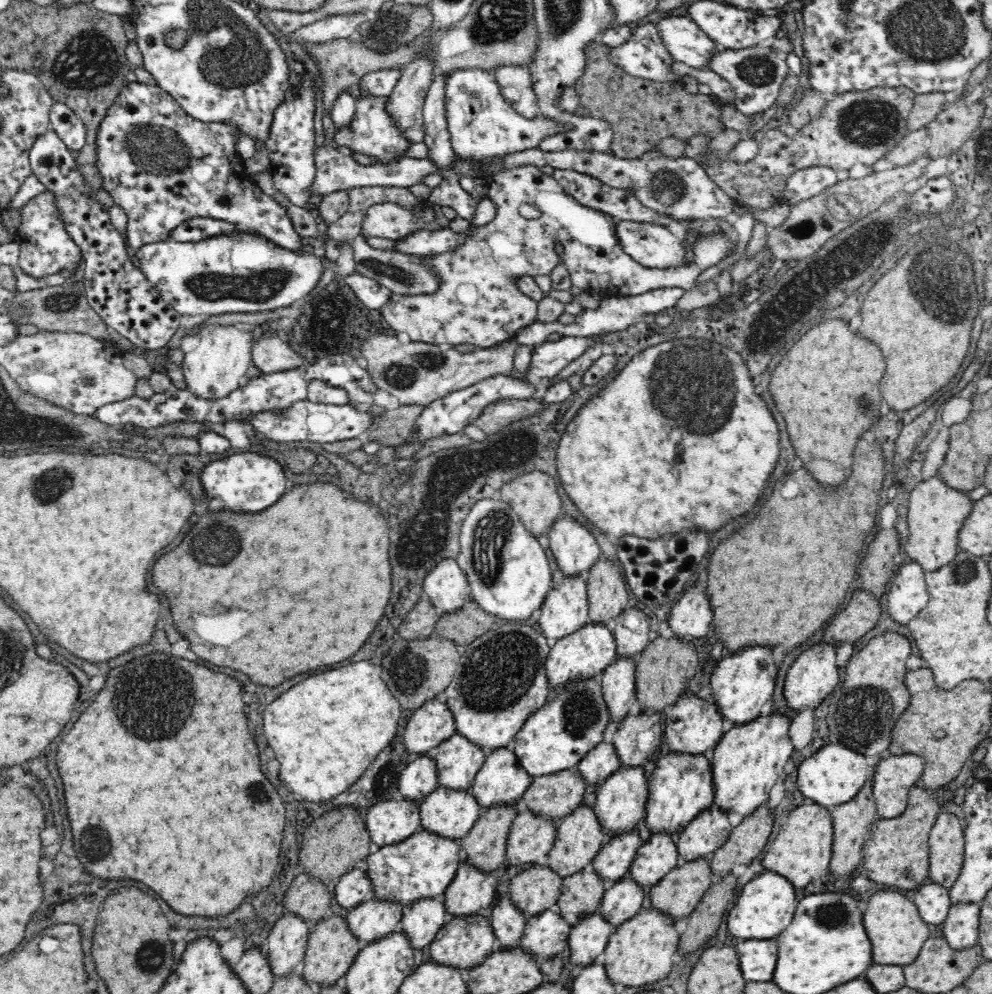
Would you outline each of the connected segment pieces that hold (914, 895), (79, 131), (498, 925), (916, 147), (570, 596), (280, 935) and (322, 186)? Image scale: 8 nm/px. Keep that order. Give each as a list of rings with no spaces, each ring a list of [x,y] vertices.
[[[928,881],[917,887],[909,896],[926,923],[936,925],[944,922],[952,906],[949,889]]]
[[[56,101],[49,112],[49,124],[68,150],[75,154],[82,150],[86,142],[86,127],[74,110]]]
[[[501,898],[493,908],[491,927],[497,941],[503,950],[519,946],[527,920],[511,901],[511,898]]]
[[[922,127],[917,131],[909,131],[890,152],[885,154],[884,158],[887,162],[893,162],[898,166],[916,162],[929,147],[929,138],[927,127]]]
[[[573,575],[566,577],[560,586],[552,588],[548,596],[546,596],[544,604],[541,606],[541,616],[539,618],[540,628],[544,632],[544,636],[548,640],[560,640],[576,630],[580,630],[586,622],[589,622],[588,616],[589,602],[587,595],[587,580],[586,576]]]
[[[297,914],[281,916],[268,935],[267,959],[275,978],[301,969],[311,926]]]
[[[325,144],[316,147],[316,150],[314,150],[314,164],[317,172],[316,179],[310,186],[310,196],[313,194],[324,196],[332,194],[336,190],[349,190],[367,186],[396,186],[408,189],[409,186],[414,186],[414,184],[422,184],[422,179],[430,174],[439,174],[439,168],[430,159],[402,157],[392,164],[388,162],[388,164],[374,163],[364,166],[350,158],[346,151]]]

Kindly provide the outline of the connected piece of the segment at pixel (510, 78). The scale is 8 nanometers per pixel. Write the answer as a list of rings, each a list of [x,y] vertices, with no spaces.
[[[502,66],[493,74],[502,96],[515,112],[528,119],[541,114],[536,94],[532,89],[531,72],[528,69],[520,66]]]

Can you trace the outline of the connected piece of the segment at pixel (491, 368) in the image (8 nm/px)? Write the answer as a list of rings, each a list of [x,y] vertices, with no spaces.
[[[389,332],[370,336],[360,346],[361,354],[366,358],[366,369],[373,383],[386,390],[402,405],[421,404],[444,398],[448,393],[472,386],[490,376],[507,375],[514,368],[516,350],[522,344],[511,338],[509,341],[479,349],[469,353],[460,353],[452,346],[441,346],[424,342],[402,343],[395,334]]]

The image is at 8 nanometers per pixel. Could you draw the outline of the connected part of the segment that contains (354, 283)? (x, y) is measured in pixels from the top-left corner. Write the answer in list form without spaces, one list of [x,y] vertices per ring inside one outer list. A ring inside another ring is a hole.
[[[354,272],[344,277],[346,285],[354,291],[353,297],[357,302],[362,302],[368,308],[380,311],[380,308],[388,302],[392,291],[385,286],[382,286],[376,280],[364,276],[359,272]]]

